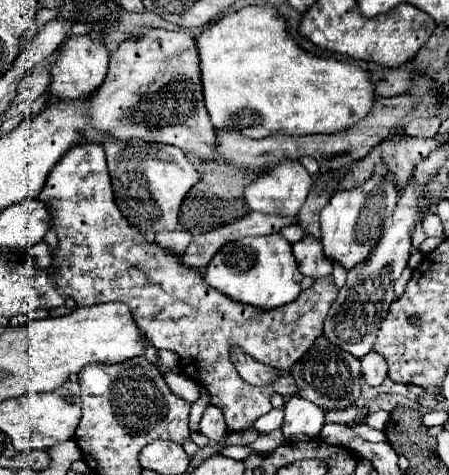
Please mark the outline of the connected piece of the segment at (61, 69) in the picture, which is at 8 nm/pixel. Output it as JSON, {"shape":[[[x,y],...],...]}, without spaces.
{"shape":[[[90,36],[68,38],[58,52],[58,60],[50,66],[50,72],[52,72],[50,94],[60,100],[88,98],[102,86],[108,72],[108,60],[110,60],[110,54],[98,40],[92,40]]]}

